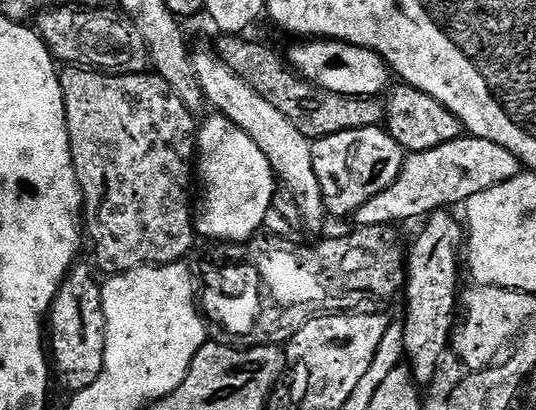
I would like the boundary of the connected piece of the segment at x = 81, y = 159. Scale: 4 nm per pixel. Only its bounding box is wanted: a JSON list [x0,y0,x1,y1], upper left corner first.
[60,66,198,277]

